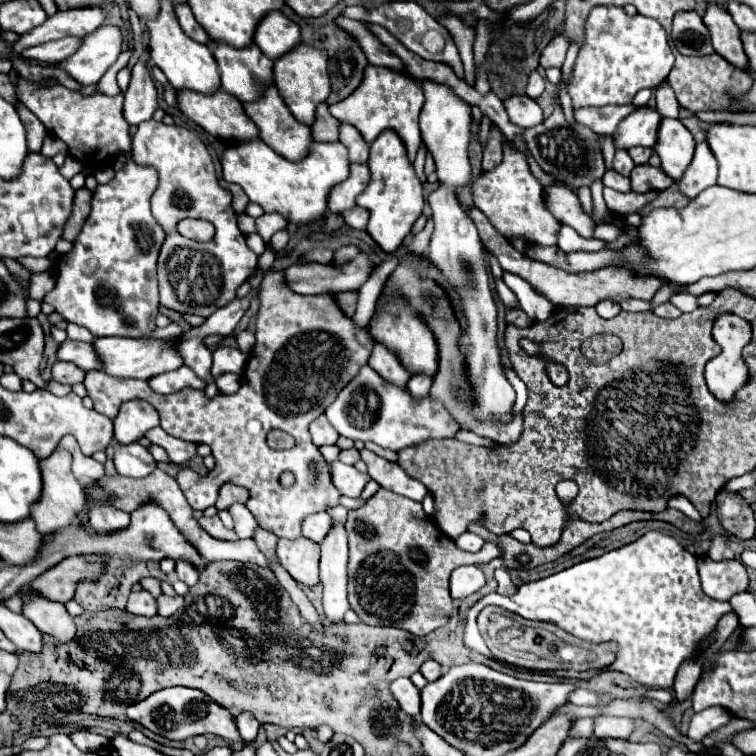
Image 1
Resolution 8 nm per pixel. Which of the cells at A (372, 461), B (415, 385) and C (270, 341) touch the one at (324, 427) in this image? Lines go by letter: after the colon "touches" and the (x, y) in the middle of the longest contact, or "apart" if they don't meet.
A: apart
B: apart
C: touches (309, 431)

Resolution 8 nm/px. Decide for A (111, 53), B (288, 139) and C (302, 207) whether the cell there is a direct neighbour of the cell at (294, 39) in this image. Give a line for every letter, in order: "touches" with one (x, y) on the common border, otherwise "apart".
A: apart
B: apart
C: apart

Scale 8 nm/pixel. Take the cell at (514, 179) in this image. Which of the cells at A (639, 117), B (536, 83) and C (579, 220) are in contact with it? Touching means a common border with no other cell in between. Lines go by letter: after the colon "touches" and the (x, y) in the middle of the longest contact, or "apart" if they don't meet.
A: apart
B: apart
C: touches (548, 208)

